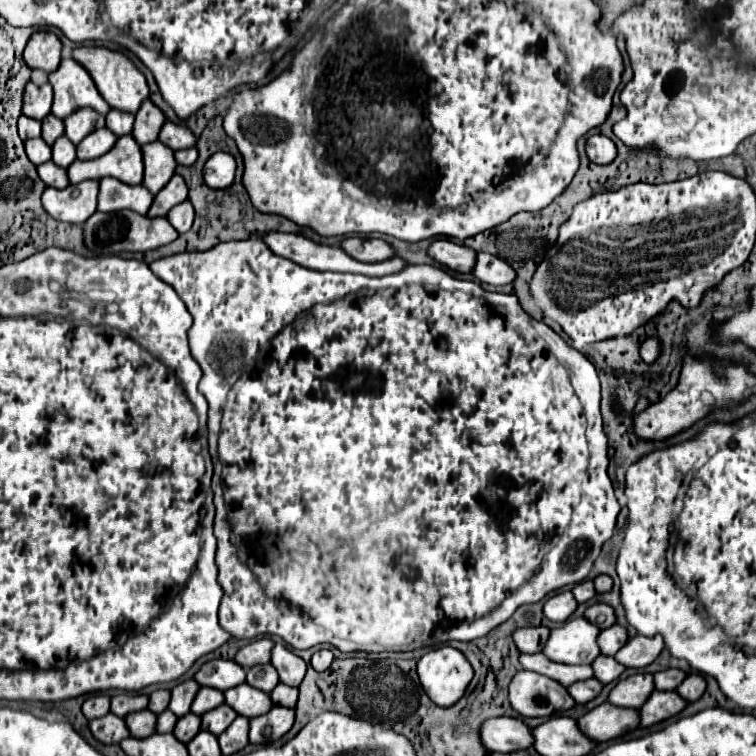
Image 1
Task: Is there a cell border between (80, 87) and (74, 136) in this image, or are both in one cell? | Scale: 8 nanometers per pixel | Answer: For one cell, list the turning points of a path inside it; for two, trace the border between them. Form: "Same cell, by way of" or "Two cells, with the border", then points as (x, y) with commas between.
Two cells, with the border (63, 119), (69, 116), (69, 114), (75, 112), (75, 110), (84, 107), (91, 107), (93, 108), (93, 110), (99, 112), (99, 114), (106, 115)

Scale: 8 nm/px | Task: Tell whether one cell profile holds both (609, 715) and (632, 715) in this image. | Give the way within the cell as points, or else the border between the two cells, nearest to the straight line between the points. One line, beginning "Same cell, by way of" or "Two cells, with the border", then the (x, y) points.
Same cell, by way of (621, 711)

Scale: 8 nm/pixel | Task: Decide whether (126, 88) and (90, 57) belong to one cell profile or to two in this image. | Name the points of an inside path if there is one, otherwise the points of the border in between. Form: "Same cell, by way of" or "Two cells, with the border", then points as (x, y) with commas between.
Same cell, by way of (121, 66), (111, 57)

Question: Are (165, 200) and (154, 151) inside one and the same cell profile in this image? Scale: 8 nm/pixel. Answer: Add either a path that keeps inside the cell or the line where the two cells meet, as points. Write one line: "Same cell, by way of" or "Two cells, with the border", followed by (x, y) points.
Two cells, with the border (154, 195), (157, 195), (159, 193), (159, 190), (162, 190), (171, 181), (171, 178), (176, 173)

